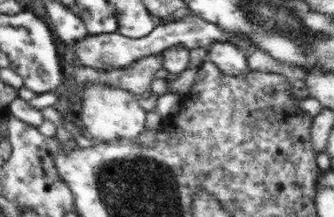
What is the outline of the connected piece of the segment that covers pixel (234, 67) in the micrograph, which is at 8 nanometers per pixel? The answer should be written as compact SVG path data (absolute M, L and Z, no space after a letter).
M215 41L207 48L209 60L225 75L247 75L251 68L247 64L247 53L238 45L226 41Z

